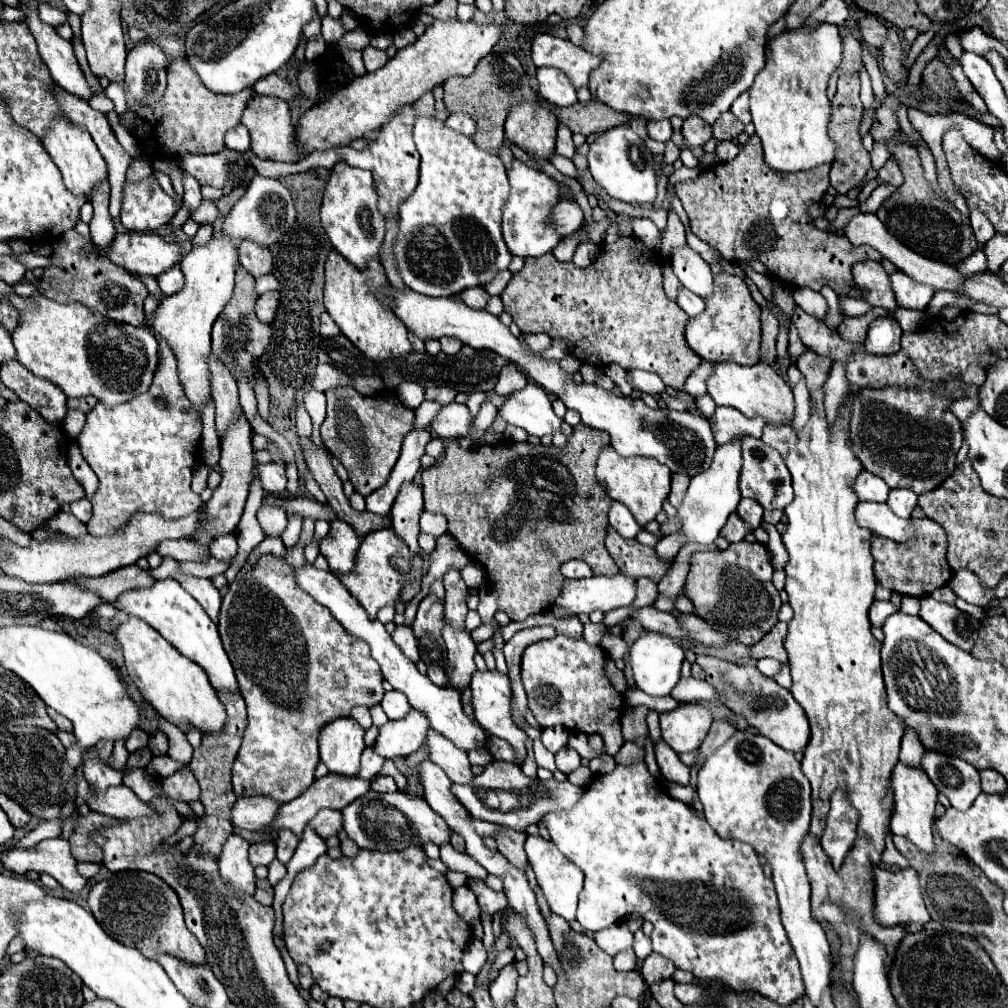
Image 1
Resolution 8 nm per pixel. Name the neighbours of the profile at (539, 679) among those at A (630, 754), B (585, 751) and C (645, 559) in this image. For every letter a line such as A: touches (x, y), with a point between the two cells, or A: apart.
A: touches (619, 748)
B: touches (580, 732)
C: apart

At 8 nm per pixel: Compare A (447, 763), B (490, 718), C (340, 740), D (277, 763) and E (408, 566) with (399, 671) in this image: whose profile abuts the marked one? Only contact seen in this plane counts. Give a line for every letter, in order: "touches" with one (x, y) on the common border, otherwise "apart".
A: touches (448, 738)
B: touches (482, 728)
C: apart
D: touches (339, 622)
E: touches (354, 597)

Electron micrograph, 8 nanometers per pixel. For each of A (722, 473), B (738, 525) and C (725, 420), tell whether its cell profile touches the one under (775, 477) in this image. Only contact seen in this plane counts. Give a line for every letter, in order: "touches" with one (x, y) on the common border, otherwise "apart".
A: touches (740, 469)
B: apart
C: touches (751, 436)

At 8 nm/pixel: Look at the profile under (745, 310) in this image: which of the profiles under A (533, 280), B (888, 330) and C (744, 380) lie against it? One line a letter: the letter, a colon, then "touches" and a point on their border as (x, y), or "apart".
A: touches (687, 344)
B: apart
C: touches (737, 363)

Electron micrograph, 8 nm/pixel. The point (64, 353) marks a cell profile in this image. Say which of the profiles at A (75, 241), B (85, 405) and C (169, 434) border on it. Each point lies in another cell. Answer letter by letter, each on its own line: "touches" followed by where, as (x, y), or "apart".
A: touches (73, 301)
B: touches (85, 396)
C: touches (152, 379)

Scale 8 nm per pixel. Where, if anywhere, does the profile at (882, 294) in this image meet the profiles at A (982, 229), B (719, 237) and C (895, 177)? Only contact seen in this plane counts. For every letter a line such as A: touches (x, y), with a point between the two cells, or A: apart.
A: apart
B: touches (859, 262)
C: apart

